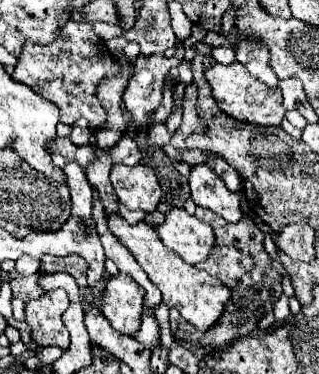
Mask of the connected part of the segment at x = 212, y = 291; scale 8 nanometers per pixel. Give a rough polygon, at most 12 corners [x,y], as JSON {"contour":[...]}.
{"contour":[[106,214],[134,254],[198,330],[218,320],[230,290],[170,252],[146,222]]}

